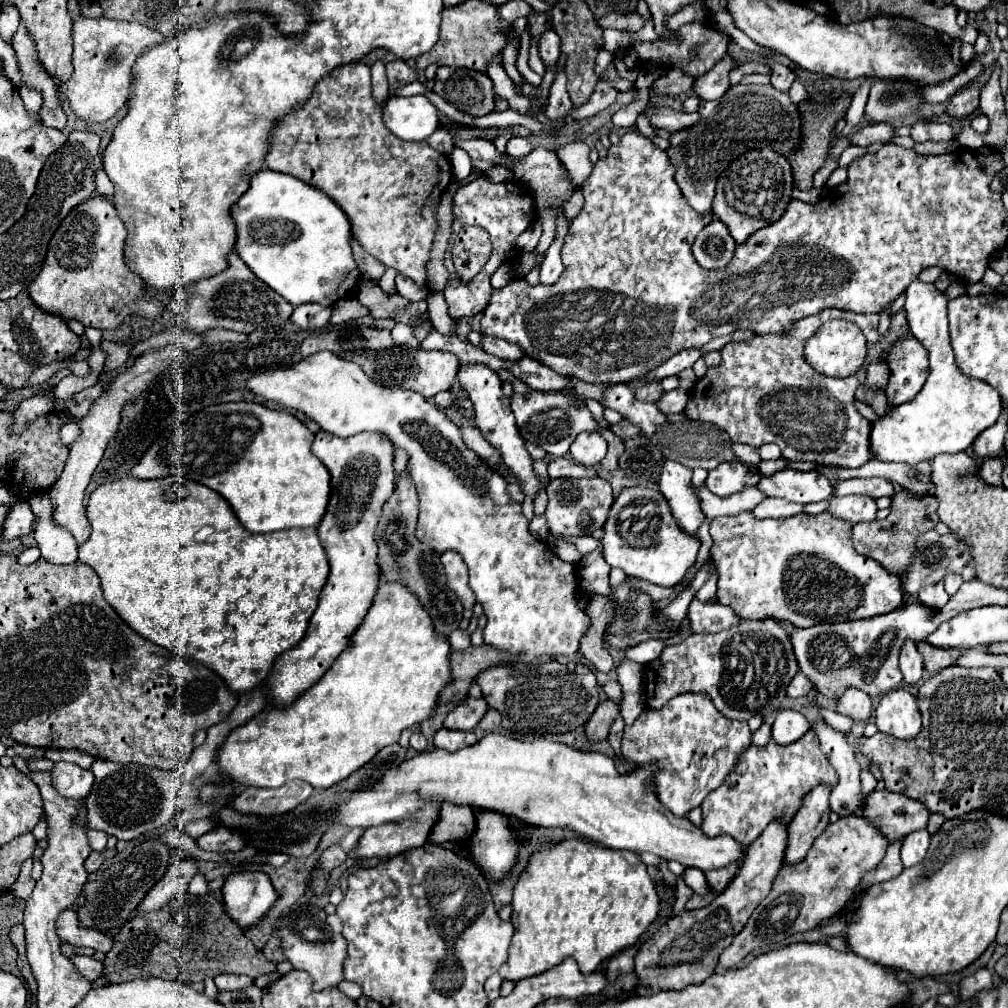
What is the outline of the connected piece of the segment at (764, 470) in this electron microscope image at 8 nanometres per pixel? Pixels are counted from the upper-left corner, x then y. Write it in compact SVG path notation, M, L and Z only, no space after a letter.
M778 458L778 460L768 460L768 462L760 462L758 464L758 470L760 470L760 474L762 476L768 476L768 474L774 474L774 472L778 472L778 470L784 470L784 468L788 468L788 460L786 458Z

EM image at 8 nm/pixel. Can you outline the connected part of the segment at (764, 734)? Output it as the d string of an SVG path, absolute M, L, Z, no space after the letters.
M764 722L764 724L752 734L752 744L756 744L756 746L764 746L764 744L770 742L770 736L772 736L772 726Z

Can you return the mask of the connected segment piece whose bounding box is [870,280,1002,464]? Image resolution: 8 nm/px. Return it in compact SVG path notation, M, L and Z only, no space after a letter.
M914 280L906 288L904 308L908 314L908 326L914 338L918 338L928 352L930 374L914 400L896 406L884 418L872 422L872 460L918 464L922 460L932 460L942 452L964 452L982 430L990 428L998 420L1002 412L998 392L984 380L964 376L964 372L958 368L950 344L946 304L946 296L936 290L934 284Z

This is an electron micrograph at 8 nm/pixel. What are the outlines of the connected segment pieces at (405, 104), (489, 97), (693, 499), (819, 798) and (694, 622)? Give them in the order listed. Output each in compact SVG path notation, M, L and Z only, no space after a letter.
M394 96L384 106L384 124L402 140L428 140L440 128L436 106L426 96Z
M440 66L434 92L470 116L486 116L494 110L494 86L484 72Z
M668 460L662 468L658 488L668 500L680 530L686 530L686 534L698 534L698 528L706 516L700 508L698 496L692 490L692 470Z
M820 784L812 788L812 792L808 792L806 798L802 800L800 810L796 812L796 816L788 826L788 846L784 864L800 862L810 850L814 838L826 830L830 816L830 806L828 806L830 792L832 786Z
M698 598L690 602L686 618L692 634L714 634L742 622L742 618L738 618L738 614L732 608L722 606L720 602L702 604Z

